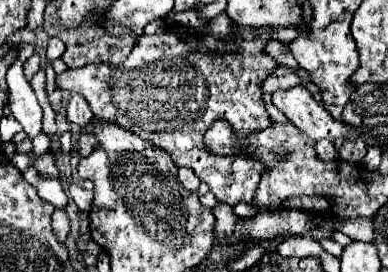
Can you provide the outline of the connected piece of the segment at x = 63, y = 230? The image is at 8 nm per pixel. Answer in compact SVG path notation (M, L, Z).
M55 209L55 213L53 213L53 231L55 231L57 239L65 241L67 235L69 235L69 229L71 229L71 223L69 223L67 211L65 209Z

